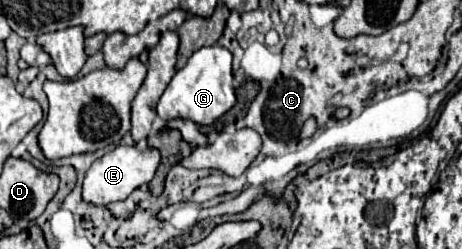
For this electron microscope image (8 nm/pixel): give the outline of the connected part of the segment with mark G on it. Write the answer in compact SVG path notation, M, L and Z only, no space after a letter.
M210 45L198 49L188 63L176 71L164 95L158 101L158 115L168 119L190 119L196 125L212 125L236 103L234 77L232 73L232 53L222 49L222 45Z

